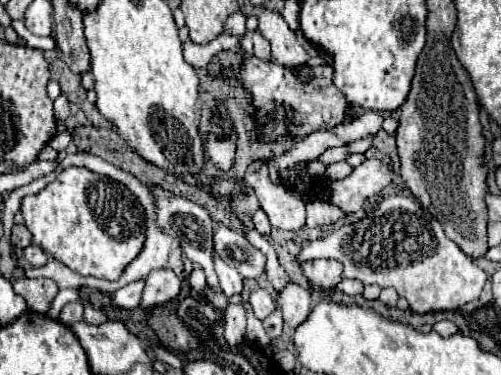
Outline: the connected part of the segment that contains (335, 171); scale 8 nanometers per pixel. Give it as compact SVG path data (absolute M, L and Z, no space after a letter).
M343 160L343 162L335 162L335 164L331 164L331 166L327 166L327 170L325 170L325 180L329 180L329 182L335 182L335 180L339 180L339 178L347 178L347 174L351 174L351 166Z

